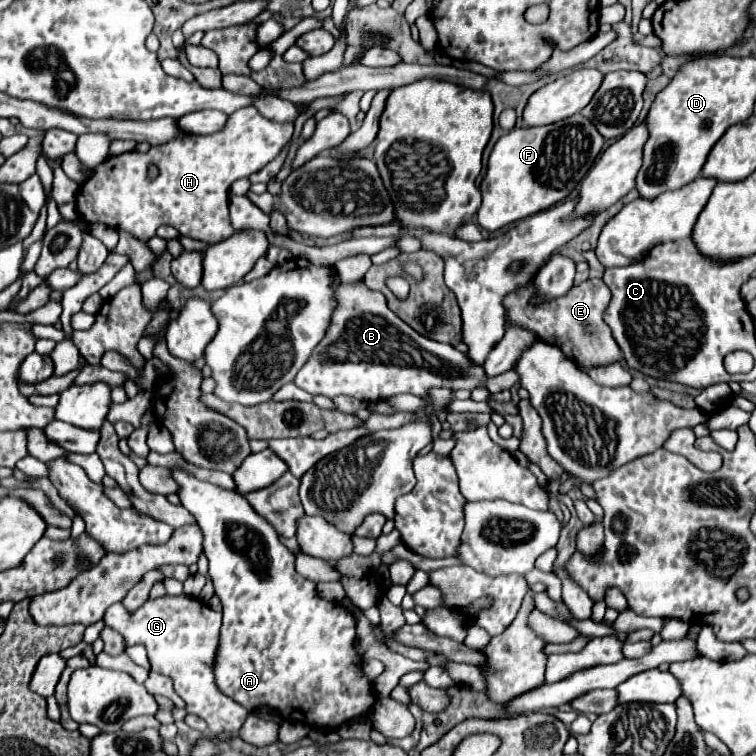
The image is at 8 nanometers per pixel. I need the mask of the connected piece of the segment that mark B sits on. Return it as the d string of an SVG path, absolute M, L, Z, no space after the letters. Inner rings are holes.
M355 281L349 285L341 285L337 291L337 309L333 313L331 329L327 331L327 337L315 347L315 353L311 355L311 361L297 373L295 385L309 391L311 395L351 395L359 401L383 401L389 397L395 397L399 393L411 393L417 397L425 397L431 387L447 387L451 391L467 389L473 391L477 387L485 387L489 395L499 393L503 389L511 389L517 381L519 375L517 371L507 371L497 377L487 377L485 369L477 363L473 363L467 353L457 351L455 347L439 341L431 341L419 333L415 333L405 321L401 321L389 307L379 291L371 291L363 281Z

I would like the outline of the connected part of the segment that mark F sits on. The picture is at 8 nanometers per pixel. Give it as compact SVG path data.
M581 113L545 127L521 127L505 133L489 157L487 175L481 183L483 203L477 211L477 223L485 231L497 231L563 201L593 167L603 143L605 139L595 125Z

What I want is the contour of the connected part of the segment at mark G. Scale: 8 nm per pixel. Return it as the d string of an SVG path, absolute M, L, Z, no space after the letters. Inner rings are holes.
M163 595L159 599L147 599L147 603L137 611L127 611L121 603L115 603L107 609L103 621L123 637L125 647L145 645L151 669L173 679L173 687L185 701L187 713L205 719L213 733L237 733L241 729L247 719L247 709L219 693L211 675L211 661L215 659L221 629L221 613L187 595Z

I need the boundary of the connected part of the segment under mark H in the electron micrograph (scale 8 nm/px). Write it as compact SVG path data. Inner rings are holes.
M243 107L229 116L223 127L223 131L213 135L192 135L184 139L173 139L157 147L142 153L129 151L115 157L107 157L97 169L89 171L89 179L79 187L77 193L77 211L79 217L87 223L103 223L111 229L123 229L135 235L141 241L149 241L155 235L155 229L161 225L175 227L181 235L205 241L205 243L217 243L233 233L231 221L229 221L229 187L233 181L241 177L249 177L263 169L269 161L273 161L283 145L293 137L293 123L276 123L259 114L253 107ZM149 165L155 165L159 169L159 175L155 179L149 179Z

